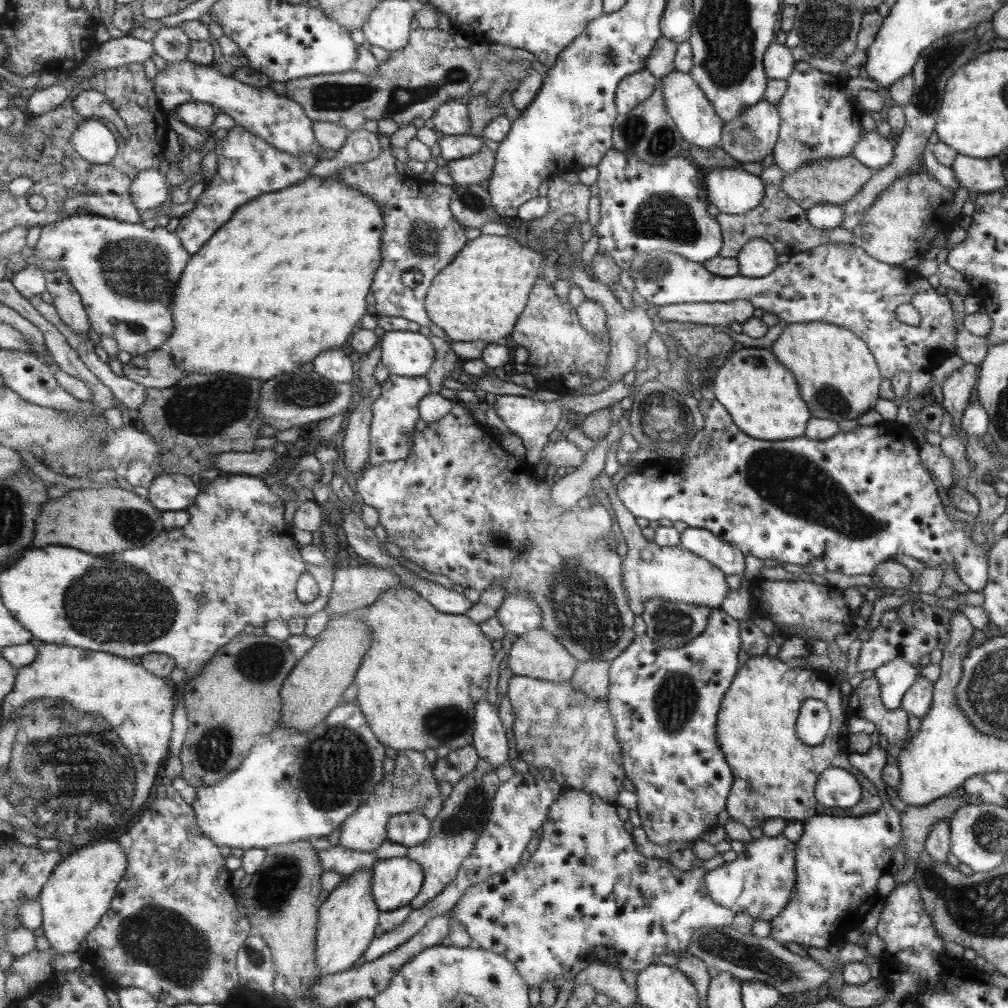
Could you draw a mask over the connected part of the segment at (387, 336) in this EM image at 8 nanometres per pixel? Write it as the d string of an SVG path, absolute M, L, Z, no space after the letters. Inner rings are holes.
M380 332L382 364L389 374L406 377L425 376L434 366L437 352L430 337L419 332Z

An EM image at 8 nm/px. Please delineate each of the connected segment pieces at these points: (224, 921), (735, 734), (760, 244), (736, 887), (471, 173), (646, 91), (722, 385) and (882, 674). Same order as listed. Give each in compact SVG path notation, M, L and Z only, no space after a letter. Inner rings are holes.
M172 784L158 786L156 796L153 806L143 814L141 822L122 833L117 840L126 852L129 866L127 866L127 872L123 876L122 883L119 884L119 890L113 904L111 904L110 911L107 912L106 916L103 916L95 931L87 936L83 959L99 972L102 982L107 987L115 989L144 988L154 994L159 1004L163 1003L171 1007L187 1004L187 1002L192 1002L192 1004L198 1006L203 1004L223 1006L229 1000L231 990L241 985L242 978L238 971L238 955L246 941L253 935L254 926L248 918L245 918L239 912L235 890L230 885L232 872L227 870L227 866L225 866L225 857L221 854L219 845L214 840L207 838L206 833L199 828L197 813L193 805L189 804Z
M767 654L748 657L743 668L739 668L738 675L731 683L731 692L723 696L723 712L719 712L719 744L723 744L723 752L727 752L727 764L731 764L733 774L731 796L726 796L726 811L729 818L749 828L761 827L769 818L783 818L788 821L804 821L817 815L858 817L869 815L881 806L881 798L871 781L863 776L856 768L847 762L847 714L841 708L841 694L839 694L839 679L821 670L799 670L798 667L789 668L783 661ZM807 698L820 700L826 704L830 712L830 725L825 738L817 746L801 744L795 738L793 724L801 703ZM824 768L842 768L852 774L860 784L860 799L849 810L833 810L821 806L814 797L814 786L818 774Z
M762 238L749 239L735 255L738 274L751 278L767 276L778 265L776 257L769 242Z
M782 833L775 837L761 835L744 843L743 850L736 854L735 860L707 872L706 886L711 901L736 914L752 916L754 921L770 922L775 919L787 907L797 883L797 874L794 872L795 846L797 845L787 840Z
M483 145L475 154L447 163L457 185L487 184L496 165L496 152Z
M646 68L623 79L616 92L618 113L624 115L633 111L636 106L649 98L658 82L659 79Z
M736 347L719 363L711 383L715 395L714 400L723 406L723 409L733 418L734 424L745 435L767 441L805 436L803 430L806 431L805 424L811 418L809 410L799 398L799 390L797 390L797 384L795 384L794 376L791 376L790 369L787 369L771 351L760 347Z
M897 657L877 668L873 677L878 680L883 704L893 711L900 708L903 694L919 677L919 666Z

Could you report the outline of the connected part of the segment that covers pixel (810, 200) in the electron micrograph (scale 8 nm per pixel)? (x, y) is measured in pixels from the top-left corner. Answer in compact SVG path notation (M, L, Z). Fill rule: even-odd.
M851 155L838 159L815 159L814 162L795 168L792 173L784 174L779 188L804 211L813 207L814 204L842 206L862 190L863 184L866 184L871 175L873 170L867 168L861 161L855 160Z

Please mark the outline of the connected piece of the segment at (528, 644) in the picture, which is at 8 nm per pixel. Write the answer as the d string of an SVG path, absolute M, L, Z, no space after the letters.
M542 627L518 637L512 643L509 654L508 664L514 675L535 677L537 680L545 679L555 683L570 682L580 664L570 652L567 652L553 632L547 632Z

